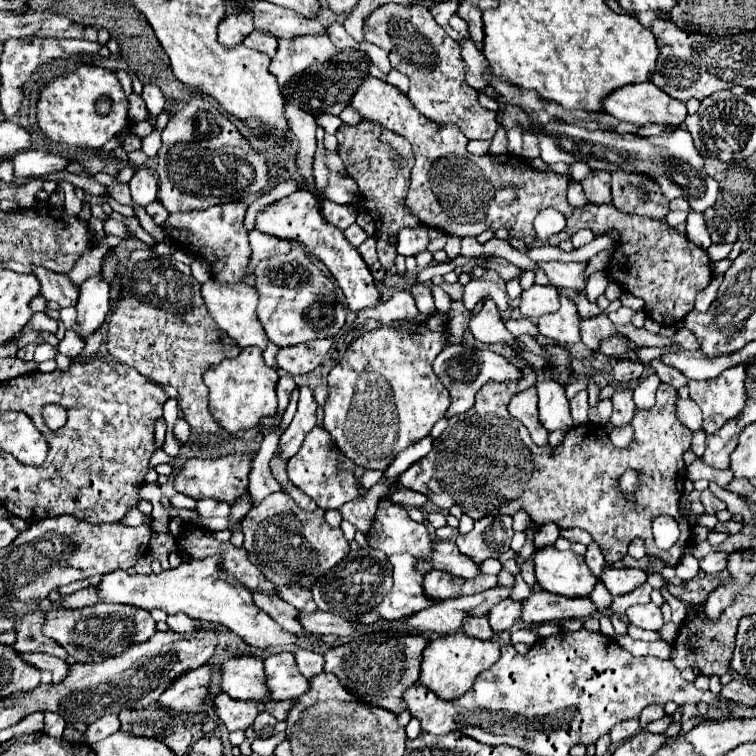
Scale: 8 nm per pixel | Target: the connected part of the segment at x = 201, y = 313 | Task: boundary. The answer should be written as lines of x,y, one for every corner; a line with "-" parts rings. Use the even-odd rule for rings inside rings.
141,249
131,253
119,277
123,293
107,327
107,351
147,379
177,387
181,417
189,421
191,437
205,443
217,441
219,425
207,411
207,387
201,375
221,359
237,357
241,347
213,323
189,265
157,255
153,249

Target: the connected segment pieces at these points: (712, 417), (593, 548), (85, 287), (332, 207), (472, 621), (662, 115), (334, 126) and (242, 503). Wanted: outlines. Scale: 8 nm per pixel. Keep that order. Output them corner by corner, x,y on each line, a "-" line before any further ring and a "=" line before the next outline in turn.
745,365
729,367
715,379
689,381
691,399
701,407
703,431
707,435
719,431
725,421
737,417
747,403
=
597,543
589,545
585,561
587,561
587,567
593,571
595,577
601,577
601,571
605,571
605,567
609,567
609,563
605,561
603,551
601,551
601,547
597,547
=
98,274
93,279
87,279
79,287
79,301
77,301
77,321
81,323
81,337
89,337
95,329
99,329
107,315
111,313
109,301
109,285
101,281
=
323,201
321,203
321,215
331,223
335,225
337,229
347,229
349,225
355,223
355,213
349,209
349,205
337,205
337,203
331,203
331,201
=
467,617
463,625
465,635
481,639
481,641
491,641
493,639
493,629
489,627
487,617
=
651,81
631,83
629,87
619,87
605,99
605,113
619,121
647,125
647,123
667,123
681,125
687,117
685,103
665,95
=
327,113
317,115
316,122
318,126
321,126
329,134
335,134
339,129
339,125
342,124
339,117
333,117
333,115
327,115
=
243,495
243,497
231,507
231,521
233,521
233,523
235,523
235,521
241,521
251,507
253,507
251,495

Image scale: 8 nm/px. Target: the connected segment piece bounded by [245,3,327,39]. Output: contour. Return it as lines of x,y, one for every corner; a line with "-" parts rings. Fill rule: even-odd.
249,3
245,9
253,11
255,29
275,33
277,37
289,35
289,39
293,39
293,35
327,35
327,27
323,27
319,19
305,19
275,3

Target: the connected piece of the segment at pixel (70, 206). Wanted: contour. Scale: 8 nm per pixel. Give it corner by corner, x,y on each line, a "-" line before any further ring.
57,181
58,185
63,189
65,200
63,208
70,215
78,216
82,208
82,200
75,193
75,187
68,181

